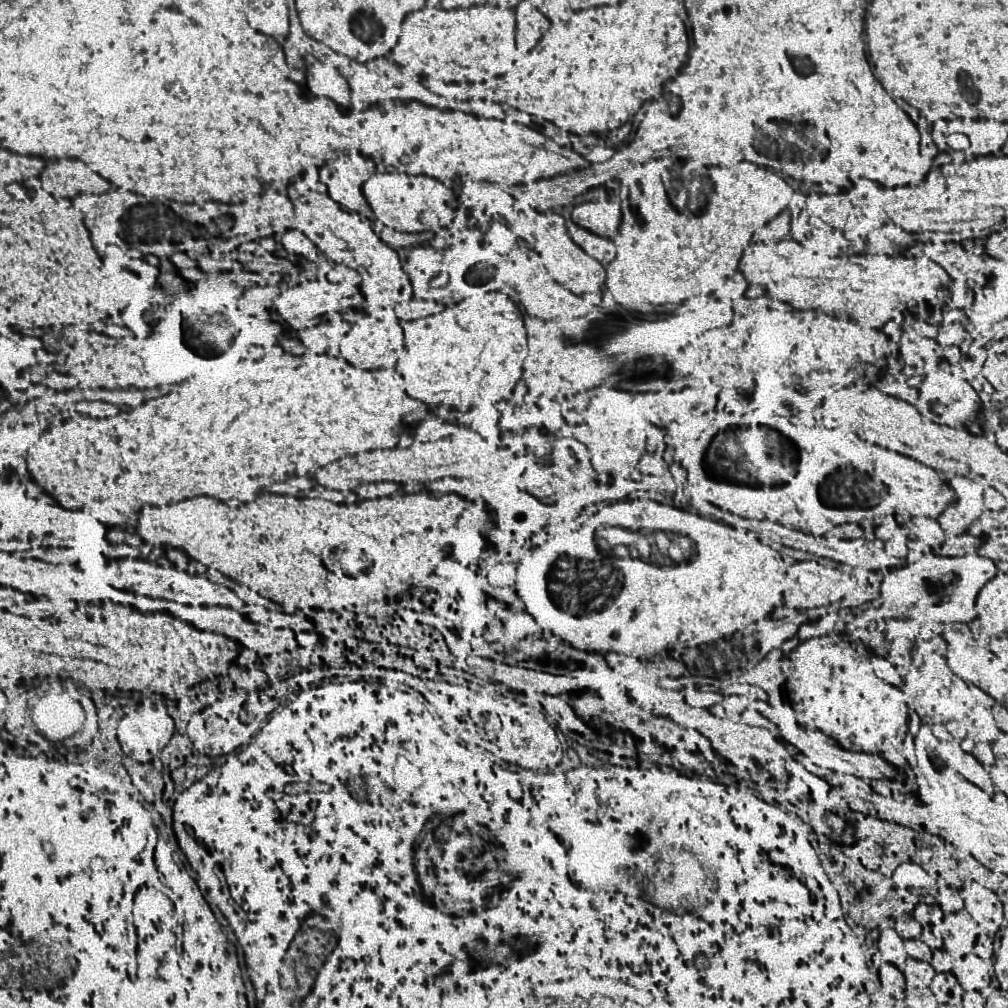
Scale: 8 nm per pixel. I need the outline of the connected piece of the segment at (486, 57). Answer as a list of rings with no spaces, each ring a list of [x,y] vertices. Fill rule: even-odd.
[[[470,4],[454,10],[426,6],[404,18],[402,34],[390,52],[390,60],[422,78],[436,76],[452,82],[482,82],[512,68],[520,54],[514,32],[514,14],[494,4]]]

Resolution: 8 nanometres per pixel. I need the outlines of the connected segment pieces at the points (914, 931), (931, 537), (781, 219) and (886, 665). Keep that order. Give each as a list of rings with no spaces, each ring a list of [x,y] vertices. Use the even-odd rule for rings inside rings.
[[[900,916],[896,920],[896,932],[902,936],[902,940],[910,940],[916,938],[922,932],[922,928],[912,916]]]
[[[914,518],[912,528],[910,528],[914,538],[922,538],[928,546],[938,546],[944,542],[944,530],[938,526],[936,520],[932,518]]]
[[[784,212],[778,218],[770,220],[766,226],[762,226],[762,230],[758,230],[760,234],[756,234],[758,242],[776,242],[776,240],[784,240],[790,236],[790,224],[792,224],[792,214]]]
[[[872,656],[872,666],[874,666],[876,676],[878,676],[880,680],[884,680],[884,682],[888,682],[888,684],[892,684],[892,686],[904,688],[904,678],[898,674],[896,666],[894,666],[890,660],[886,660],[886,658],[882,658],[882,656]]]

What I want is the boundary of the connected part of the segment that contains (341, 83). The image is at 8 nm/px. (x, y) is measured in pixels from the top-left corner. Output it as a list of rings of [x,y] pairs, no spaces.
[[[312,62],[306,68],[306,80],[304,80],[304,90],[310,96],[326,96],[338,102],[340,106],[348,108],[350,106],[350,88],[346,78],[342,74],[328,66],[326,62]]]

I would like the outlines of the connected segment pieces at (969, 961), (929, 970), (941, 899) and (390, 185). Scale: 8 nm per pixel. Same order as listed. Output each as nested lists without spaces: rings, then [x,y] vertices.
[[[968,954],[968,956],[960,958],[954,964],[952,972],[954,972],[954,976],[958,978],[958,982],[964,990],[982,990],[984,986],[990,984],[986,964],[980,958],[976,958],[974,954]]]
[[[908,960],[906,968],[904,968],[904,976],[906,976],[908,984],[912,984],[912,986],[928,986],[934,976],[934,968],[928,962]]]
[[[940,888],[936,902],[940,904],[940,908],[944,912],[960,912],[964,908],[964,902],[962,902],[958,890],[954,890],[954,888]]]
[[[372,174],[364,186],[364,196],[372,210],[372,216],[384,226],[396,226],[404,232],[422,232],[434,226],[446,226],[454,214],[454,192],[444,186],[440,180],[430,176],[412,176],[412,174]]]

